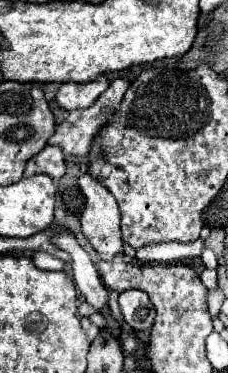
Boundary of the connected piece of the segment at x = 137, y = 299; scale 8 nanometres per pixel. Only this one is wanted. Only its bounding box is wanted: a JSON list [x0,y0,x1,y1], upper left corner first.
[119,290,155,330]

